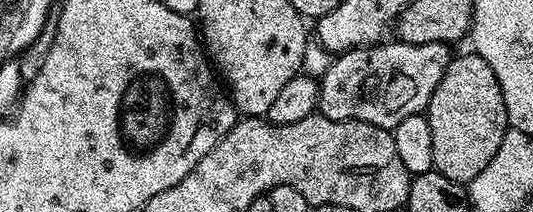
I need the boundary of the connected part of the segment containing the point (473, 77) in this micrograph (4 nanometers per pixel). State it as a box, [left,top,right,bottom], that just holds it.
[426,54,508,184]

